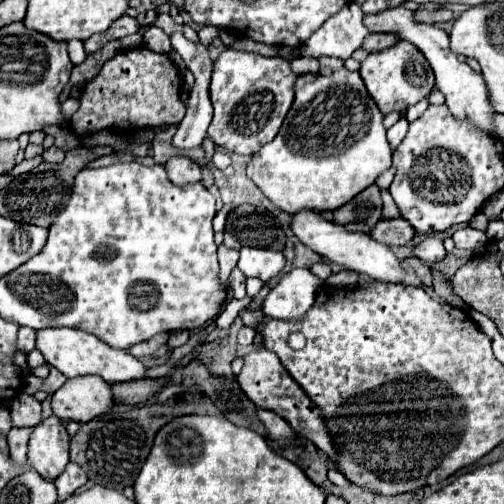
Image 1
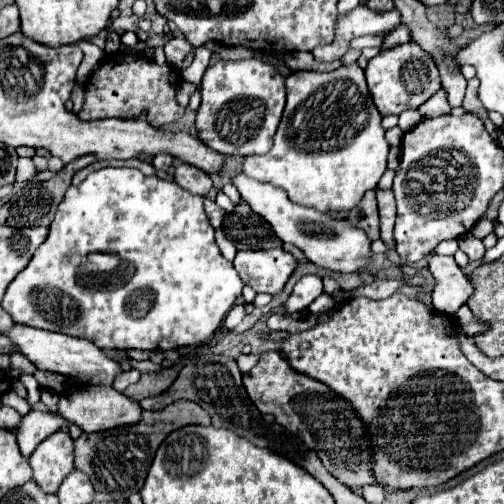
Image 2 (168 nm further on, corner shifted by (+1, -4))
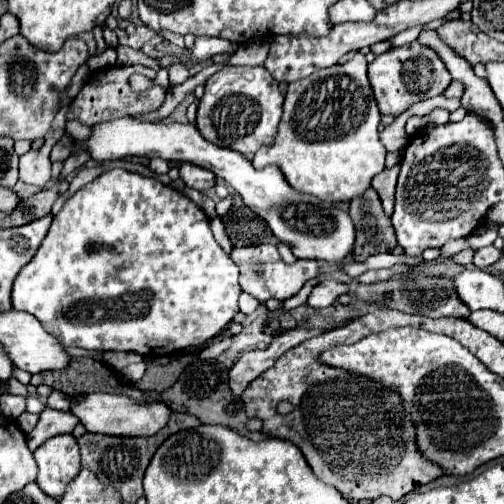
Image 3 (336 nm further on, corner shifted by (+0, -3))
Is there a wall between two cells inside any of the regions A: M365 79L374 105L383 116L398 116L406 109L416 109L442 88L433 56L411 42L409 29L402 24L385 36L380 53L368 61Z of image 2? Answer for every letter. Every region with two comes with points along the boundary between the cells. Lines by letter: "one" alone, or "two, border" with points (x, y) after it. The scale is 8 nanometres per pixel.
A: two, border (410, 42), (400, 43), (381, 50)

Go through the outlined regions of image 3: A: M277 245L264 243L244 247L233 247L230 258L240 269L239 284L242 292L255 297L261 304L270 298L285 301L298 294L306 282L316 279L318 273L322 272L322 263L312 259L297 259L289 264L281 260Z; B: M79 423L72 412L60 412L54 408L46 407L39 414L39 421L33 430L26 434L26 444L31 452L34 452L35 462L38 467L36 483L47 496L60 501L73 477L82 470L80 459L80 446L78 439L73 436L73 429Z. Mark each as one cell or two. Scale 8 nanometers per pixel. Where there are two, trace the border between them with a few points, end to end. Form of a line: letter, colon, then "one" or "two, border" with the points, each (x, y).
A: one
B: two, border (71, 433), (53, 435), (34, 452)

